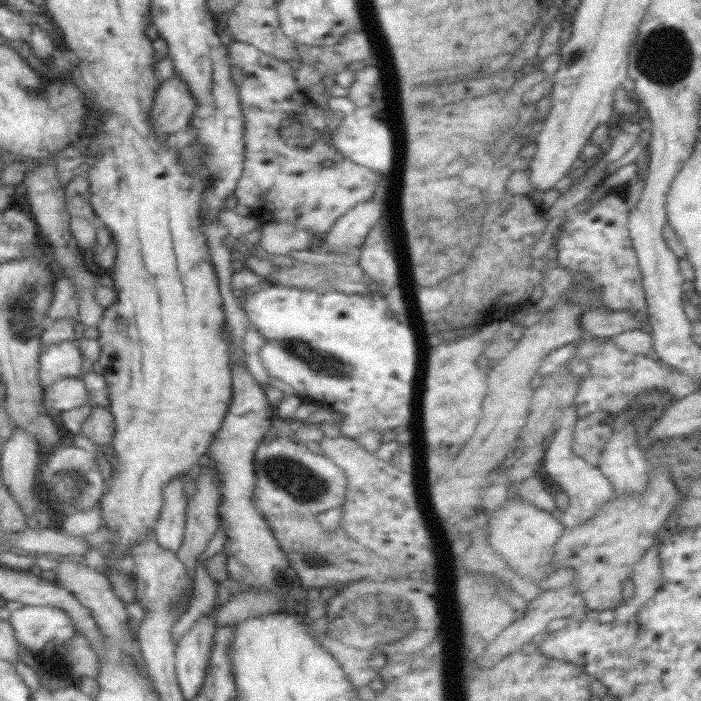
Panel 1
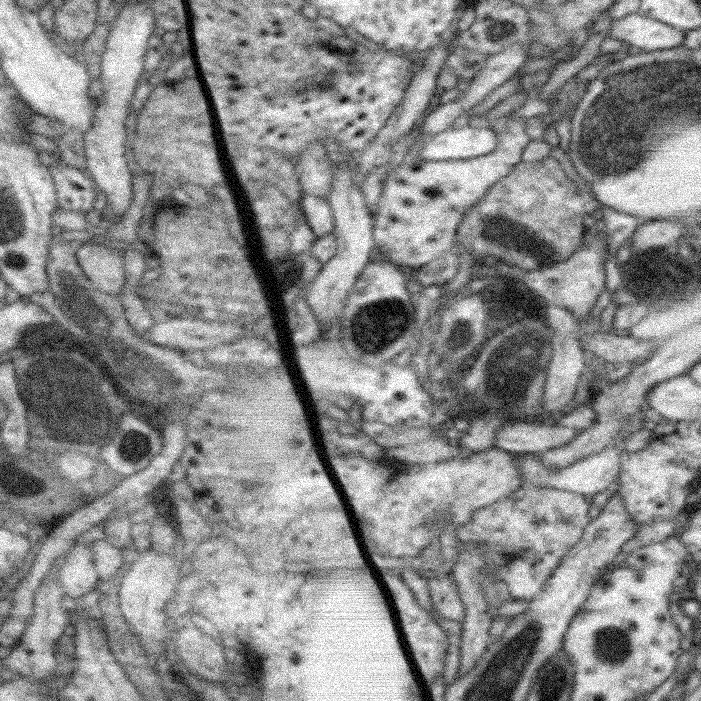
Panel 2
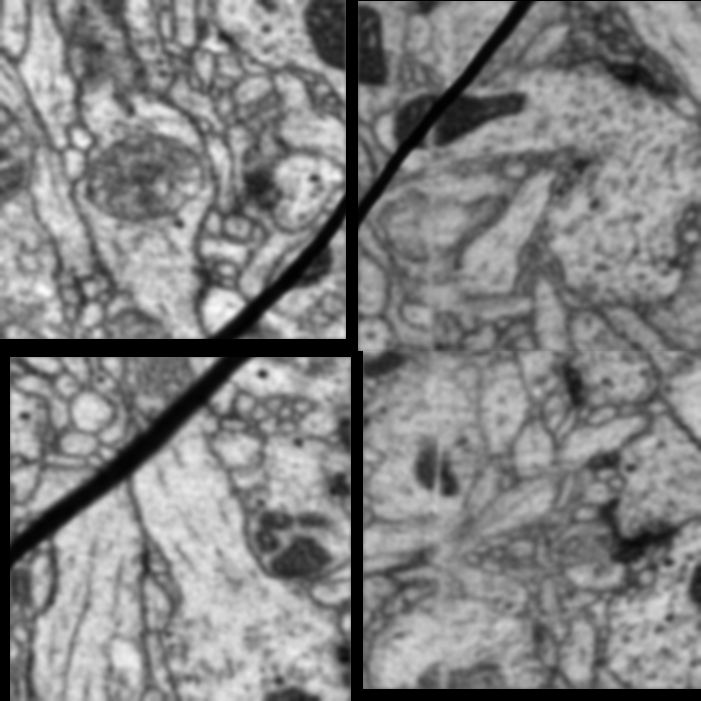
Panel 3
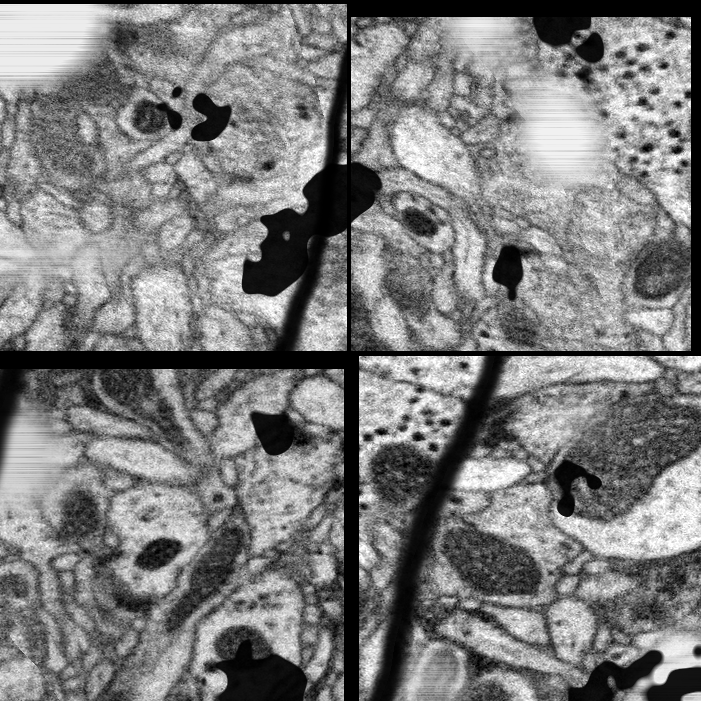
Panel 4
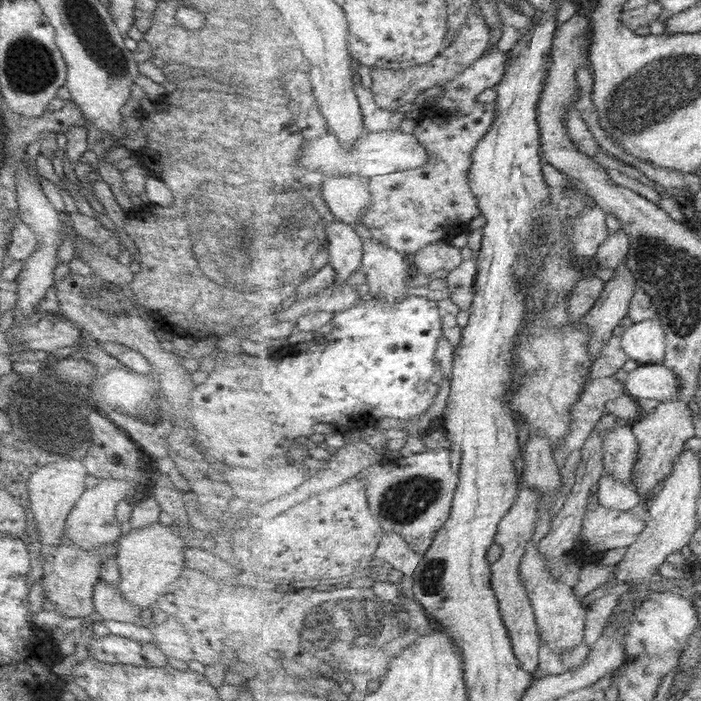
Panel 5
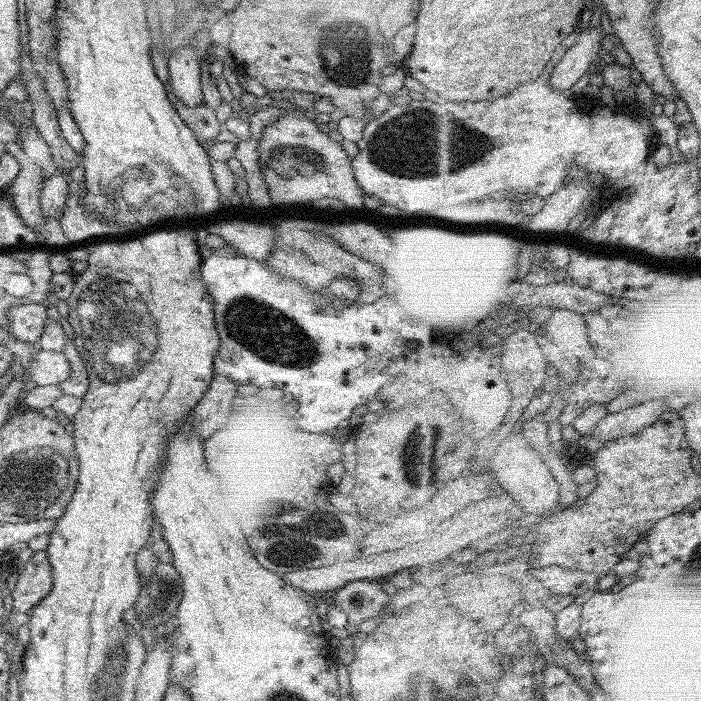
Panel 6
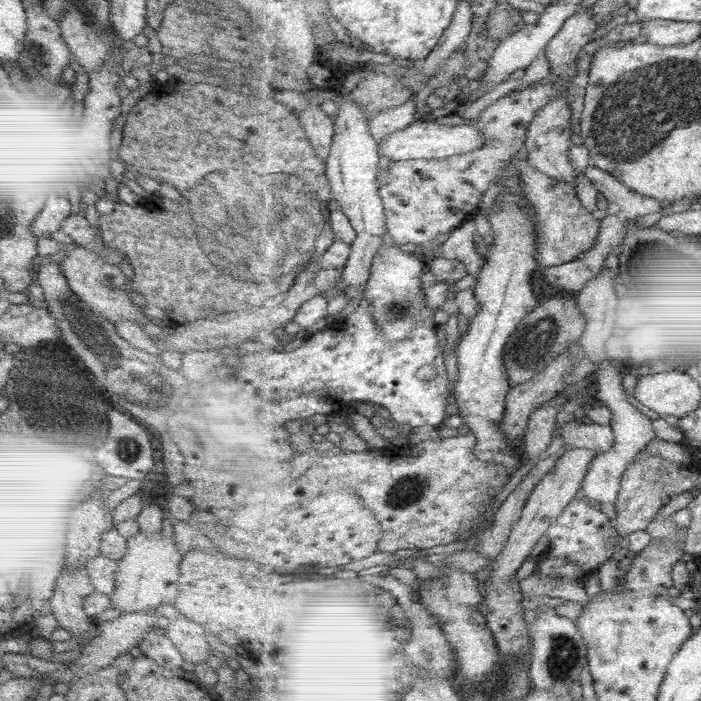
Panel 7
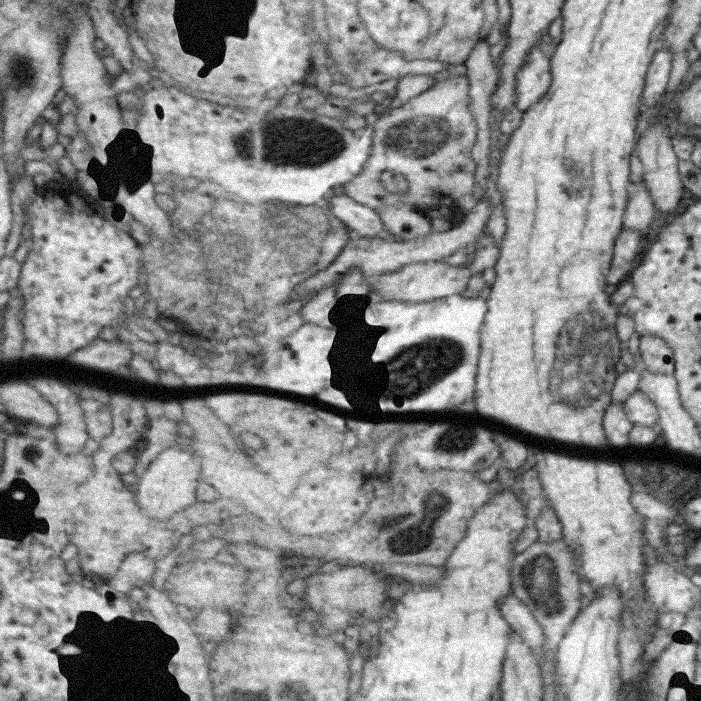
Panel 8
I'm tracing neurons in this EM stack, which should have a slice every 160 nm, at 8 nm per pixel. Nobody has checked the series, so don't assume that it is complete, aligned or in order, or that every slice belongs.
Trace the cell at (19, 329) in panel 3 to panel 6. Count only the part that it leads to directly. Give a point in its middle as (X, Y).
(24, 323)

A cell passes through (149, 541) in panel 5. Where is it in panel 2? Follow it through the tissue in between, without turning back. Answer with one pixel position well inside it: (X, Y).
(149, 583)

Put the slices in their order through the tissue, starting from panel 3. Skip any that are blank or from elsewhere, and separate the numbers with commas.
3, 6, 8, 1, 5, 7, 2, 4

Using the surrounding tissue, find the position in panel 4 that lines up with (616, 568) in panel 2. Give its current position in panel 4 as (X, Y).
(249, 569)

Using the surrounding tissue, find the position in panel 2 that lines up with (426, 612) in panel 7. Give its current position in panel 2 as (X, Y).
(411, 617)

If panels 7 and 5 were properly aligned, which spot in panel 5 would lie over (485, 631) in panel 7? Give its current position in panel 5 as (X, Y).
(488, 620)

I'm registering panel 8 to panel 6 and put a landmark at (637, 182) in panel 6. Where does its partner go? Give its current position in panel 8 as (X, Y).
(63, 183)

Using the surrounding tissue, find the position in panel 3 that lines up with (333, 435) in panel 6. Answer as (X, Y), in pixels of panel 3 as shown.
(339, 443)

